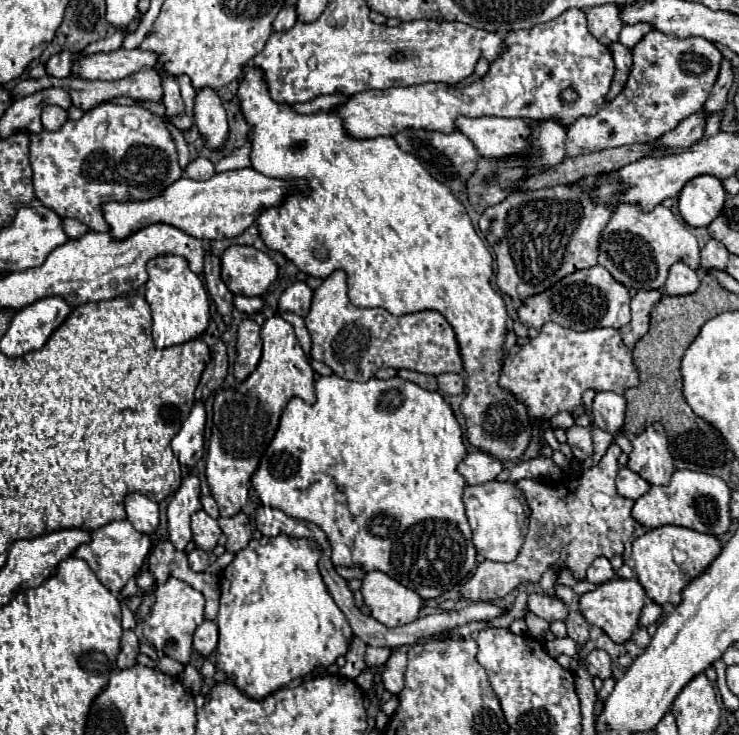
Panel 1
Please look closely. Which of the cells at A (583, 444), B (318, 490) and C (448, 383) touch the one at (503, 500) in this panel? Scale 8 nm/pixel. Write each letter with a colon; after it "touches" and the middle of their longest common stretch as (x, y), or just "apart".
A: apart
B: touches (469, 523)
C: apart

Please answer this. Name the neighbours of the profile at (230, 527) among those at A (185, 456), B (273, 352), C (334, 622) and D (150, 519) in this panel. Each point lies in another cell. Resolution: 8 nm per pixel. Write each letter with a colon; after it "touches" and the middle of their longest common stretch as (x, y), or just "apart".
A: apart
B: touches (230, 516)
C: touches (245, 547)
D: apart

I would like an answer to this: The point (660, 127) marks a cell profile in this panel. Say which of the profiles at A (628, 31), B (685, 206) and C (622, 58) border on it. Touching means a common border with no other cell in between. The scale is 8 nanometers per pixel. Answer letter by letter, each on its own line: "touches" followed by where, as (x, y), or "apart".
A: touches (641, 38)
B: apart
C: touches (626, 78)

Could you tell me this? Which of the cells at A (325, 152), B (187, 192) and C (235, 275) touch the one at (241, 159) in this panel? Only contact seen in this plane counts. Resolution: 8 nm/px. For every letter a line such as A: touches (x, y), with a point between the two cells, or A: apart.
A: touches (251, 150)
B: touches (233, 169)
C: apart

